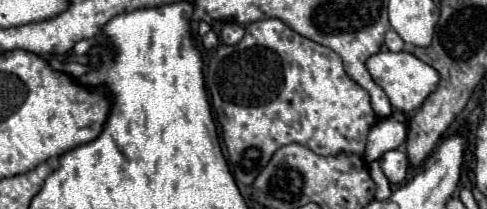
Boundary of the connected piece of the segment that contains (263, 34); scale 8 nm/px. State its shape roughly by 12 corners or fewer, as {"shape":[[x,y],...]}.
{"shape":[[280,19],[220,45],[206,87],[232,175],[288,143],[364,157],[370,95]]}

